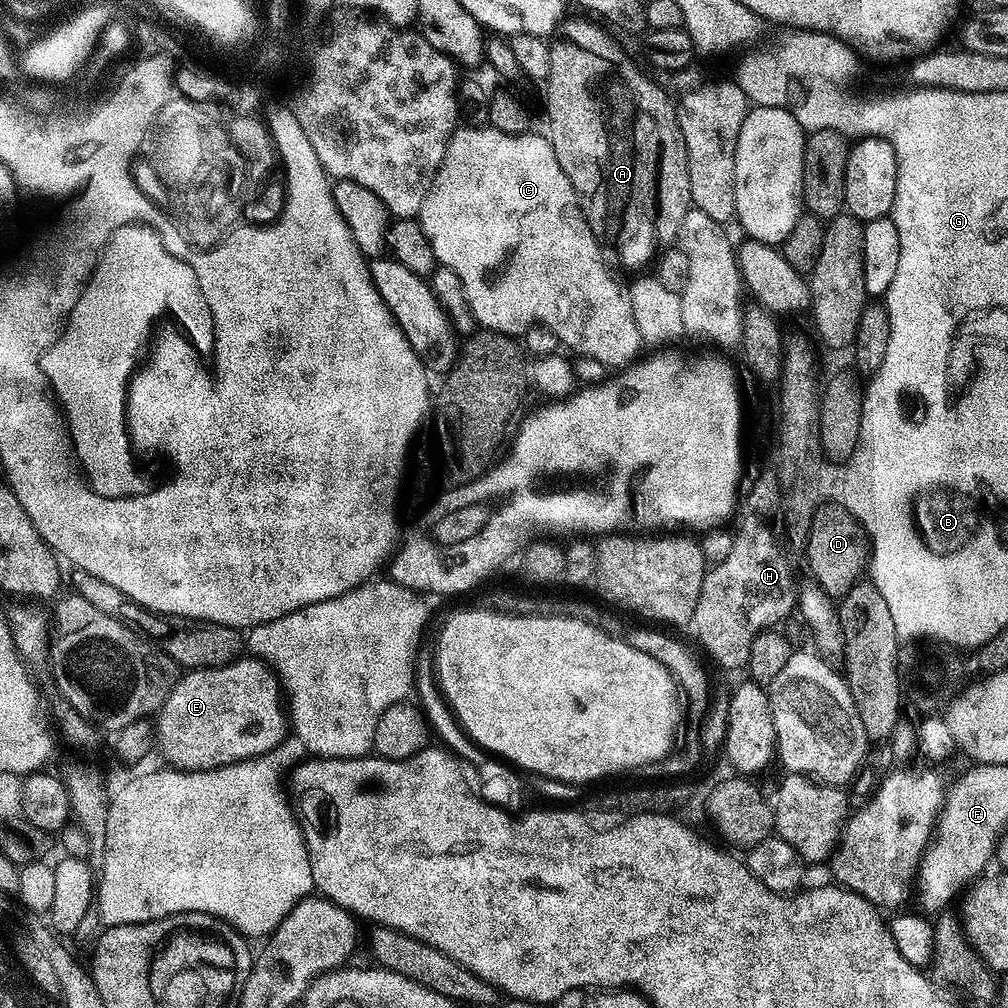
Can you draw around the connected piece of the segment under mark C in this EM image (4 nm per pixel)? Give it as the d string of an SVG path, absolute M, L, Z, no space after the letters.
M491 126L464 127L457 127L456 133L453 134L452 140L448 144L448 153L444 155L444 162L420 207L418 223L428 239L430 250L436 255L437 265L454 270L454 274L458 274L458 282L462 282L466 302L474 314L477 325L490 332L500 332L503 336L520 338L527 328L535 329L536 321L540 320L540 316L536 316L536 212L576 212L580 203L576 201L574 186L570 186L570 178L566 178L562 166L558 166L558 158L554 158L552 142L547 135L508 135Z

